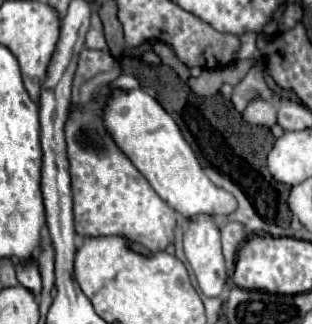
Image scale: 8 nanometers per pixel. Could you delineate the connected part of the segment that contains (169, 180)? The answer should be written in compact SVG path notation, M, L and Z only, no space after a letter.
M143 90L115 92L107 100L107 130L115 136L119 148L131 158L137 170L147 178L159 198L179 212L185 220L193 220L197 214L229 216L237 210L237 200L231 192L215 186L201 170L199 160L191 152L191 146L183 140L179 126L161 108L161 104Z

